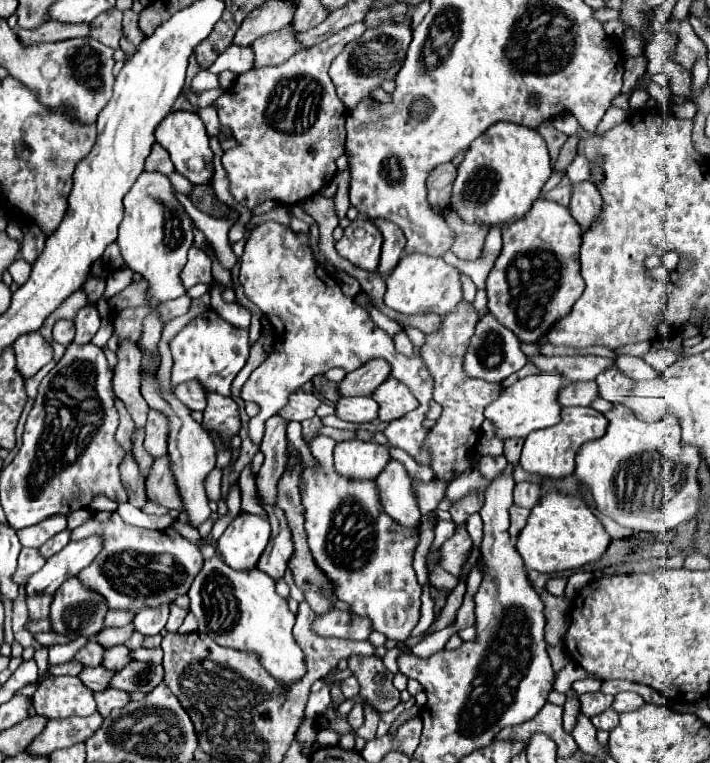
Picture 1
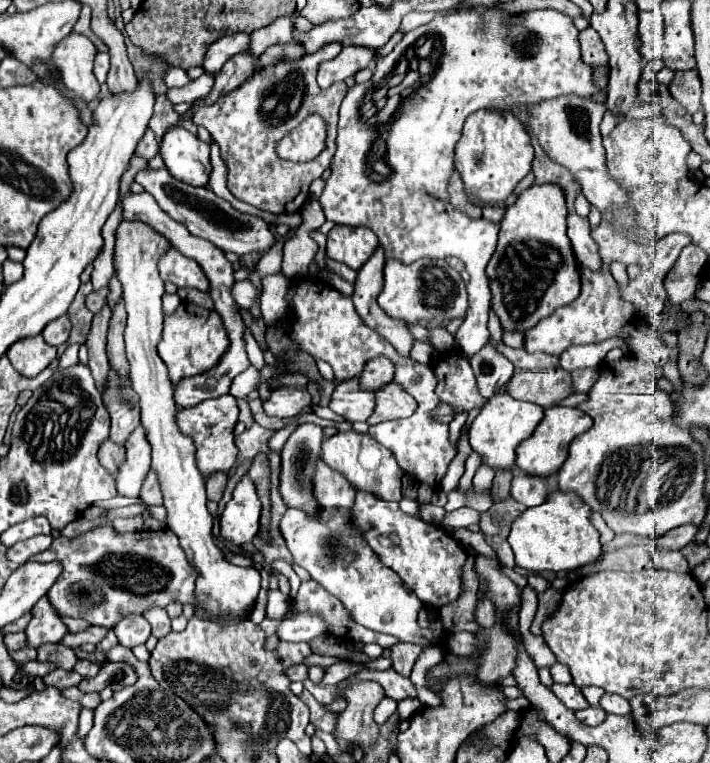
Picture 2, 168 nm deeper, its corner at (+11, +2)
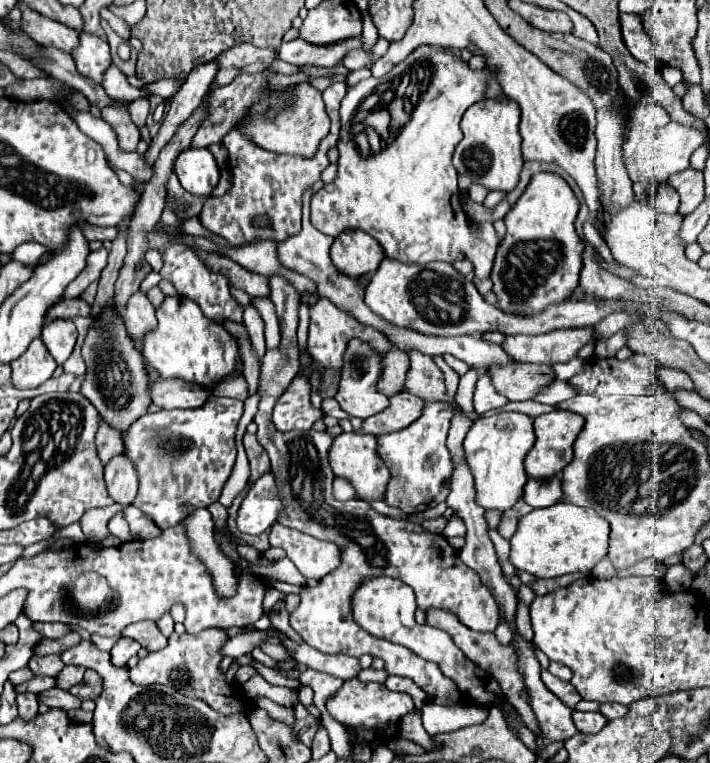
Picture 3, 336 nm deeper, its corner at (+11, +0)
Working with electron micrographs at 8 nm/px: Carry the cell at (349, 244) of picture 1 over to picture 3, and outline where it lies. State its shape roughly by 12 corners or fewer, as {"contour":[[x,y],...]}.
{"contour":[[344,231],[330,257],[340,273],[374,273],[384,251],[368,233]]}

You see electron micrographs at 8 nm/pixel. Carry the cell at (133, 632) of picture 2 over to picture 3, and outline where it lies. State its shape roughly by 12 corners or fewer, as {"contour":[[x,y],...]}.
{"contour":[[120,637],[112,647],[112,663],[126,665],[140,651],[140,643]]}

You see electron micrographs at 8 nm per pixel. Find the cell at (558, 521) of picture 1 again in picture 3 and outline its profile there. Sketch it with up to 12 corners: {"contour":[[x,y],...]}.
{"contour":[[590,507],[534,509],[510,561],[538,579],[588,573],[610,525]]}

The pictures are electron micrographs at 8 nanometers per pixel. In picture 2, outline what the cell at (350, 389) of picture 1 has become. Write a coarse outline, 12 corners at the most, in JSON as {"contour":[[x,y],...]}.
{"contour":[[374,357],[360,375],[362,389],[378,391],[394,379],[394,363]]}

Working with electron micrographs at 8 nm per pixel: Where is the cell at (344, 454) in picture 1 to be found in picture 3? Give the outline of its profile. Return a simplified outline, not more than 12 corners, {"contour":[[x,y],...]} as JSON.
{"contour":[[342,433],[330,467],[364,501],[384,501],[390,471],[376,437]]}

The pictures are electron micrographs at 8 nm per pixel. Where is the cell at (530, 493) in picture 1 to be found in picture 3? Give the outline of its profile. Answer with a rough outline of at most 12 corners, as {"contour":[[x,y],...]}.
{"contour":[[560,477],[528,479],[522,499],[550,507],[562,499]]}

